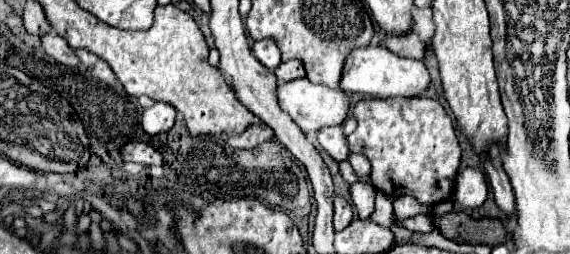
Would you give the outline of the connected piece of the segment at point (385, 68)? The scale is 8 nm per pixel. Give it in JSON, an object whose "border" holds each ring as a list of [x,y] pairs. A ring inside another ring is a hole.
{"border":[[[366,45],[358,47],[350,53],[350,57],[344,63],[342,71],[342,89],[352,91],[352,93],[362,93],[378,99],[388,99],[388,97],[420,97],[422,93],[428,91],[430,87],[430,73],[424,67],[422,61],[416,59],[406,59],[400,57],[392,51],[388,51],[382,45]]]}

